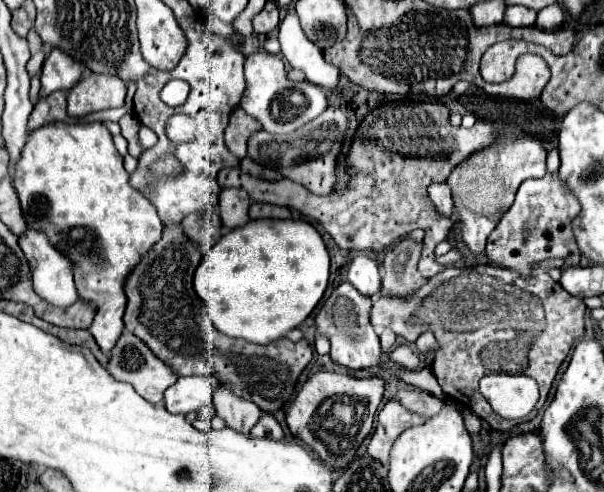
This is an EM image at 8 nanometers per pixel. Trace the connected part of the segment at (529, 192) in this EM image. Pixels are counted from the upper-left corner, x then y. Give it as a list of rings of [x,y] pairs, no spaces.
[[[546,173],[542,179],[524,181],[516,193],[512,207],[504,213],[486,243],[486,255],[492,263],[516,271],[520,277],[530,277],[532,267],[560,257],[568,267],[580,263],[580,249],[572,235],[572,219],[580,213],[580,203],[560,181],[558,173]]]

